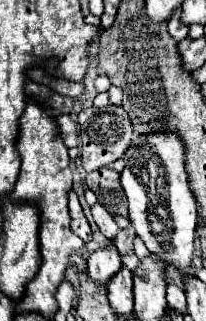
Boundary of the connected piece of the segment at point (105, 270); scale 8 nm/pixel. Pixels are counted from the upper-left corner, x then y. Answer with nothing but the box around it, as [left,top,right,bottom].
[86,247,122,285]

